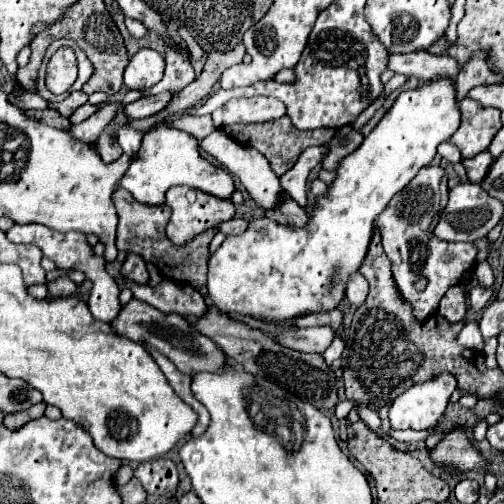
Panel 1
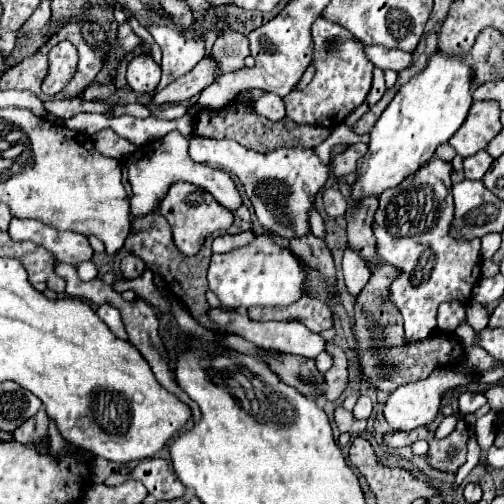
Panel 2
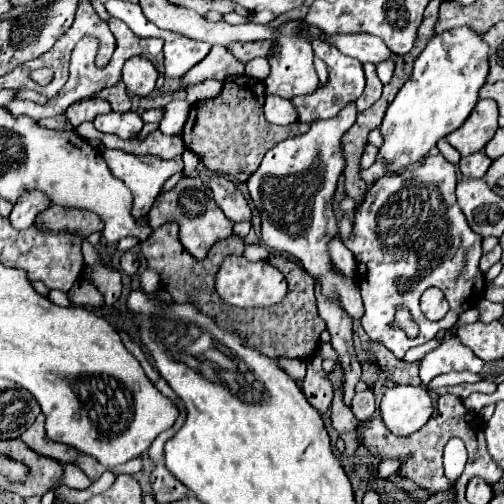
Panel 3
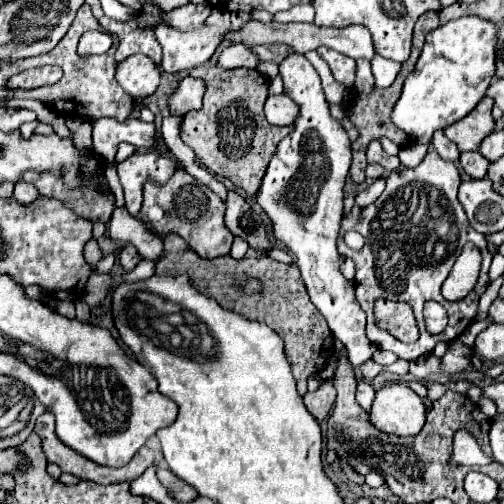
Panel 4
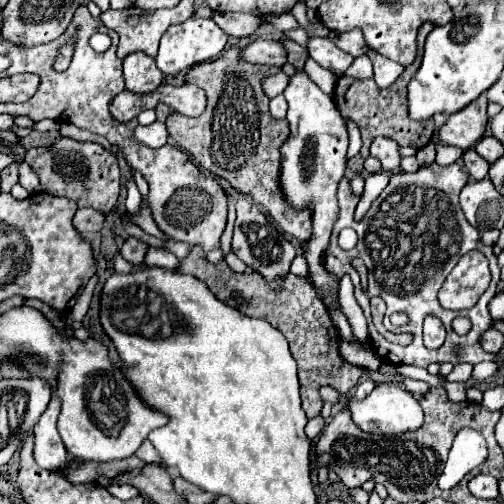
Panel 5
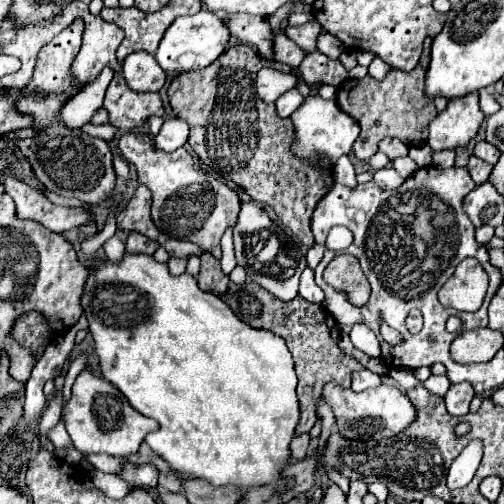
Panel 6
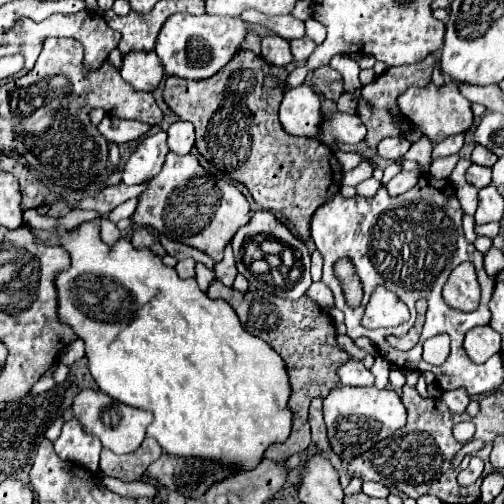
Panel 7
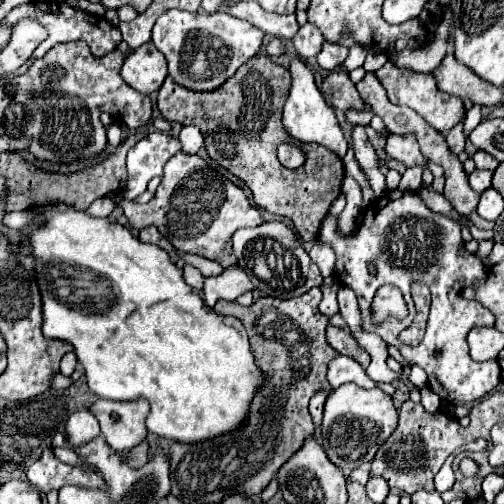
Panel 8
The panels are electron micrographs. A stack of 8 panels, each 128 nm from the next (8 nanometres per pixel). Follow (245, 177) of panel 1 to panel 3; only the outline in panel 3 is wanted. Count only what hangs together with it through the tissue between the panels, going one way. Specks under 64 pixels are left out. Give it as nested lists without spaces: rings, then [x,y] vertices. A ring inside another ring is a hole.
[[[348,104],[330,120],[314,120],[310,130],[302,136],[294,136],[276,144],[266,152],[256,172],[248,178],[248,190],[260,212],[262,220],[262,240],[266,246],[296,256],[306,272],[318,276],[322,282],[322,292],[330,298],[338,298],[342,308],[352,316],[360,318],[364,314],[360,290],[354,280],[346,280],[332,272],[332,262],[328,256],[328,240],[338,234],[336,218],[332,212],[332,194],[336,190],[338,176],[344,168],[344,158],[340,152],[342,134],[356,121],[356,105]]]

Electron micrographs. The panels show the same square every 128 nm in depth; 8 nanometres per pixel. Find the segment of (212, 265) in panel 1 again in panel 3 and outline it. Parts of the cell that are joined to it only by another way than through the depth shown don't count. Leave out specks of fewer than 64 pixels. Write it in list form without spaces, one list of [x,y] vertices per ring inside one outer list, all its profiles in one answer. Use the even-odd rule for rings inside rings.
[[[454,28],[434,36],[418,56],[412,76],[400,88],[384,114],[380,124],[384,142],[376,162],[380,162],[386,172],[400,172],[406,166],[424,160],[424,156],[438,144],[440,138],[446,138],[450,132],[460,128],[470,116],[486,76],[488,46],[482,42],[480,34],[472,32],[470,28]],[[226,256],[224,262],[220,264],[218,272],[216,272],[216,292],[218,296],[232,306],[274,306],[280,300],[284,300],[286,292],[288,292],[288,282],[284,278],[284,274],[274,268],[266,258],[258,260],[258,262],[250,262],[244,256]]]

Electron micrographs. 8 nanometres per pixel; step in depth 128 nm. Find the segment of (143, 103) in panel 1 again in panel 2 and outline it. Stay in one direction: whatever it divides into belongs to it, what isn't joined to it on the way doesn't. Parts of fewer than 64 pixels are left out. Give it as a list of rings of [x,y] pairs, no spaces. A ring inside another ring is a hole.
[[[204,58],[204,60],[200,60],[200,64],[196,64],[196,68],[188,76],[182,76],[180,80],[176,80],[176,84],[170,84],[168,88],[160,90],[152,98],[152,104],[154,106],[164,106],[164,104],[186,102],[192,96],[200,94],[214,80],[216,80],[214,64],[212,64],[210,58]]]

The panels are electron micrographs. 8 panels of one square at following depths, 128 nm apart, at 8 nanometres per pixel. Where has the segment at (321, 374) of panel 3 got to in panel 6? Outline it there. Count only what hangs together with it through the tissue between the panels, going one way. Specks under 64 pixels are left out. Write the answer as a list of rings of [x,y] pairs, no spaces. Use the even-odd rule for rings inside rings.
[[[310,432],[306,434],[300,434],[300,436],[294,436],[290,448],[292,448],[292,462],[296,460],[302,460],[308,452],[308,444],[310,444]]]

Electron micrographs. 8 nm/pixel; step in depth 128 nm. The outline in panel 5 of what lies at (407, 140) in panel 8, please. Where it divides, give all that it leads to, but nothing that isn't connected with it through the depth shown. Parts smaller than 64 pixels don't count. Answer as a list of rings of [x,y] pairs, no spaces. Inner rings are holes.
[[[376,138],[370,146],[370,154],[376,156],[382,162],[382,170],[392,172],[396,168],[400,168],[400,156],[398,156],[398,144],[390,138]]]

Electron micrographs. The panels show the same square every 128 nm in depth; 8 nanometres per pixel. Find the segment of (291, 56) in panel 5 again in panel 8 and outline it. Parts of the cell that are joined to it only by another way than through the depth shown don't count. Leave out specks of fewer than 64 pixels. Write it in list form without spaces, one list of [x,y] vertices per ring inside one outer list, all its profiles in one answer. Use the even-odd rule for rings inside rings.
[[[330,72],[324,82],[322,82],[322,94],[324,98],[338,110],[346,110],[346,108],[358,108],[362,110],[362,98],[354,86],[354,82],[350,80],[350,76],[346,72]]]

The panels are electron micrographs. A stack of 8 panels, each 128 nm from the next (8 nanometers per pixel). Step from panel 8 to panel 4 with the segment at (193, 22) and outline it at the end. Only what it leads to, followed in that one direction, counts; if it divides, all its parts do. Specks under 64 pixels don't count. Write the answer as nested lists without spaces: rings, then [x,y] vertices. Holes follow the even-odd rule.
[[[215,7],[210,16],[206,20],[206,28],[200,30],[200,32],[176,32],[174,28],[168,28],[168,26],[160,26],[156,24],[152,28],[156,40],[162,44],[164,48],[164,56],[162,56],[162,68],[166,72],[182,72],[182,70],[192,70],[196,66],[202,66],[206,60],[210,60],[210,56],[214,54],[216,46],[222,42],[222,36],[231,29],[231,13],[225,8]]]

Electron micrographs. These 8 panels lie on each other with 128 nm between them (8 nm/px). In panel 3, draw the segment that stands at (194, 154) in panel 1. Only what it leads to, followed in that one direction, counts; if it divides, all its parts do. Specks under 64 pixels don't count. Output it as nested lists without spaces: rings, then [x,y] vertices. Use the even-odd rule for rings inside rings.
[[[106,148],[104,150],[104,160],[106,160],[108,168],[114,172],[114,176],[118,176],[128,186],[128,190],[132,192],[132,196],[134,196],[132,216],[134,218],[140,218],[140,216],[148,214],[150,208],[152,208],[152,204],[154,204],[154,200],[156,200],[156,196],[160,194],[160,188],[162,188],[164,180],[182,170],[182,158],[180,156],[164,160],[164,158],[152,156],[152,154],[138,156],[138,154],[128,154],[128,152],[122,152],[122,150],[110,150],[110,148]],[[214,174],[208,180],[208,186],[214,192],[216,204],[224,210],[224,214],[232,222],[240,222],[240,220],[248,220],[250,218],[248,202],[246,202],[246,198],[242,196],[242,192],[236,188],[236,184],[232,180],[228,180],[226,176]]]

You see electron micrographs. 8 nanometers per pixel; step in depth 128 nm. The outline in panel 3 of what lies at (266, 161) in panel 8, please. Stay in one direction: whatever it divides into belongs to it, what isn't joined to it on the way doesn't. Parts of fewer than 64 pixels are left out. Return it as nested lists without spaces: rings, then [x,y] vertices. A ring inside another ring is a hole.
[[[246,74],[228,78],[220,96],[192,104],[188,122],[182,130],[182,140],[186,148],[198,154],[208,170],[228,174],[238,182],[246,182],[246,178],[258,168],[262,156],[272,146],[290,136],[298,136],[310,130],[310,124],[300,120],[288,126],[274,126],[266,122],[262,114],[264,96],[264,84],[260,80],[254,80]]]

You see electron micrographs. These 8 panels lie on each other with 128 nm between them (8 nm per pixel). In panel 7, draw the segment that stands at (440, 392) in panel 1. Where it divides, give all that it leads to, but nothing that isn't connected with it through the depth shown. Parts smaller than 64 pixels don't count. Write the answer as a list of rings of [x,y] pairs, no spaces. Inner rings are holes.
[[[338,386],[332,388],[330,394],[324,398],[324,420],[328,426],[328,438],[332,450],[342,458],[350,460],[350,456],[358,456],[372,448],[372,444],[392,436],[398,428],[406,424],[406,408],[400,396],[390,390],[370,388],[352,388],[352,386]]]

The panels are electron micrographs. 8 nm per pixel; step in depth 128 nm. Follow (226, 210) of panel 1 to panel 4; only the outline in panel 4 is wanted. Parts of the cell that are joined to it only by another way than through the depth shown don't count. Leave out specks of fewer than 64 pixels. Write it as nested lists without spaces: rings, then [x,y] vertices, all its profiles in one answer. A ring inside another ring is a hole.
[[[176,170],[176,174],[168,180],[168,184],[156,188],[146,186],[144,188],[144,204],[138,216],[142,222],[150,222],[152,228],[158,234],[176,232],[182,236],[188,246],[200,256],[200,258],[216,258],[230,252],[232,246],[232,232],[224,224],[224,202],[206,186],[200,186],[190,174],[184,170]],[[160,210],[160,218],[154,218],[150,212]]]

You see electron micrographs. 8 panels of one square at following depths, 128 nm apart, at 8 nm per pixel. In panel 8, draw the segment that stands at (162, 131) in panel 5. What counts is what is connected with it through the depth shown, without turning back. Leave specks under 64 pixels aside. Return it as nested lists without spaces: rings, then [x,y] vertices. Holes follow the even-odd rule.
[[[182,126],[180,134],[178,134],[178,140],[180,140],[182,150],[184,150],[186,154],[196,154],[196,152],[202,148],[202,144],[204,144],[202,132],[200,132],[200,128],[196,128],[196,126]]]

